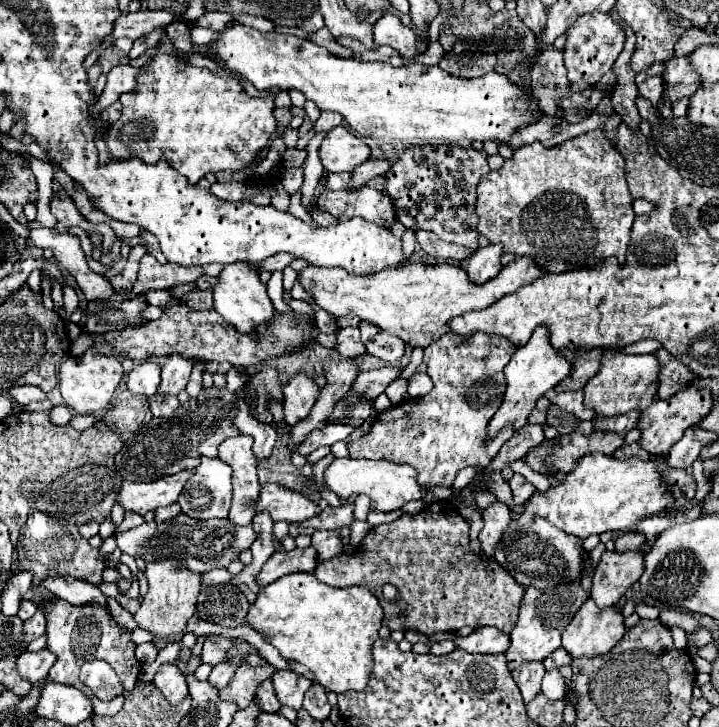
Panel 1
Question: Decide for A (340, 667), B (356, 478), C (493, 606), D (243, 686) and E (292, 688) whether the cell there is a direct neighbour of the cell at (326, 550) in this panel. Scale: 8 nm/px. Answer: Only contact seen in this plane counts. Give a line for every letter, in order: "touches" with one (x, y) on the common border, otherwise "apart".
A: apart
B: apart
C: touches (331, 557)
D: apart
E: apart

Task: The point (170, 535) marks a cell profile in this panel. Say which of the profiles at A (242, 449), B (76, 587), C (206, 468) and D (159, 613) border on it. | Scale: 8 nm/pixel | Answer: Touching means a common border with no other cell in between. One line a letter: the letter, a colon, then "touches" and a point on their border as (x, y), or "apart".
A: touches (238, 524)
B: apart
C: touches (203, 519)
D: touches (175, 563)

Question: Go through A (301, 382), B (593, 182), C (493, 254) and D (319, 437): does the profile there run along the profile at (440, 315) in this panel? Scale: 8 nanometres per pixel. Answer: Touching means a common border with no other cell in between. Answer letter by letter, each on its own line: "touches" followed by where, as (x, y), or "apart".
A: apart
B: touches (534, 261)
C: touches (476, 282)
D: apart

